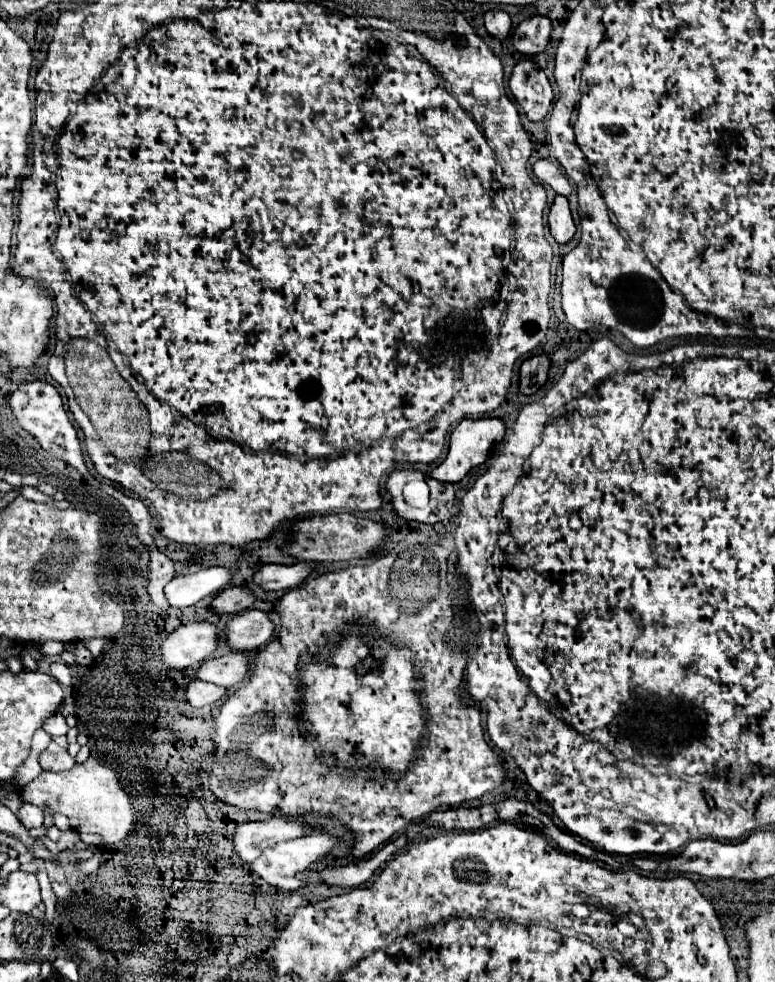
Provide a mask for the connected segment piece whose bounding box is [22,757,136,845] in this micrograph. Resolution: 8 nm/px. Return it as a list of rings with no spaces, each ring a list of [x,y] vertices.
[[[90,757],[84,763],[74,765],[70,771],[42,771],[34,781],[22,789],[22,799],[38,807],[52,807],[58,813],[64,813],[70,819],[70,827],[78,833],[98,833],[104,837],[104,843],[118,843],[128,833],[132,833],[136,824],[136,812],[128,791],[118,779],[116,771],[102,765],[98,759]]]

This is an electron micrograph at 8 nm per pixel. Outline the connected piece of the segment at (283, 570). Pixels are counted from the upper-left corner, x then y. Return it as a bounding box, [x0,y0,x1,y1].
[256,561,318,591]

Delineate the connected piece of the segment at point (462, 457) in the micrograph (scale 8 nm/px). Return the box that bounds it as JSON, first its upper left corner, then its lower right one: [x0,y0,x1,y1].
[430,417,506,483]

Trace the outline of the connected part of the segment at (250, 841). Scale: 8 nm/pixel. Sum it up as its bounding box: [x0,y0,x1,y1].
[234,817,314,863]

